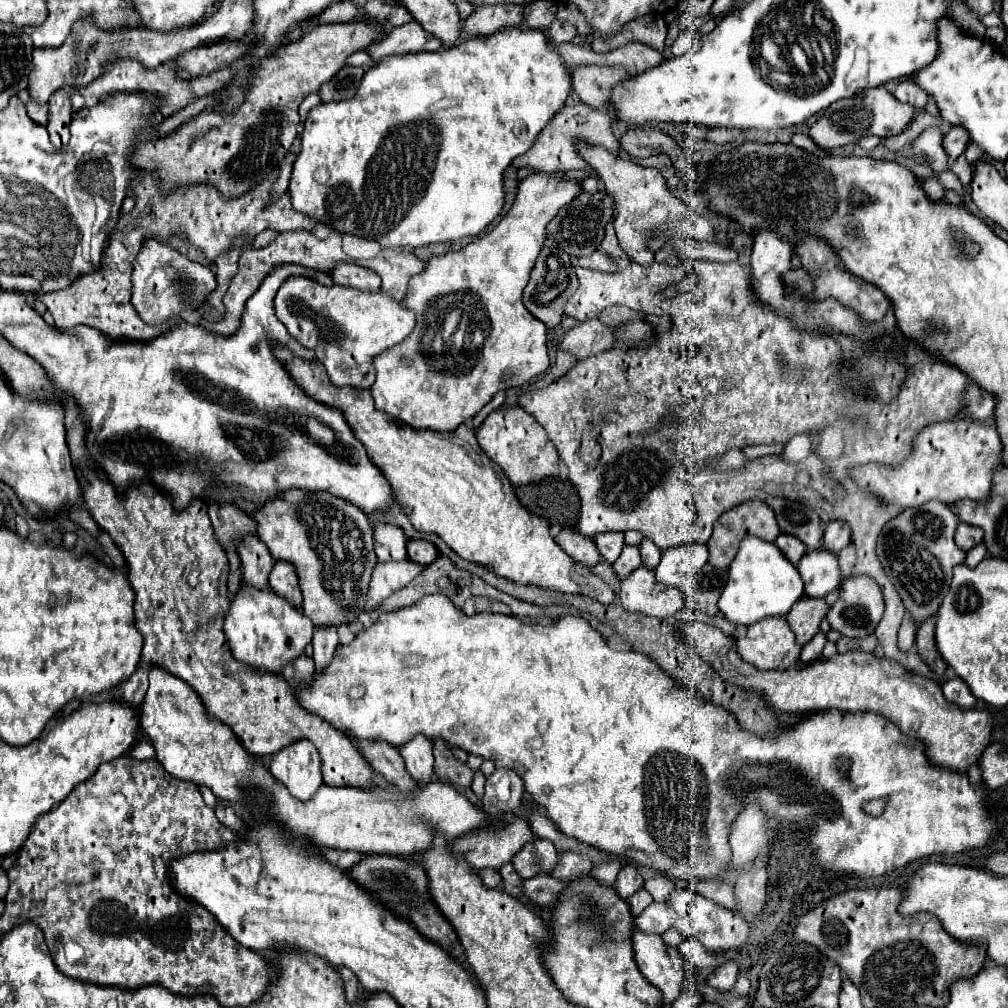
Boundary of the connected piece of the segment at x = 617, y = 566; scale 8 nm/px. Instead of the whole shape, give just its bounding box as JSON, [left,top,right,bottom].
[612,546,642,580]

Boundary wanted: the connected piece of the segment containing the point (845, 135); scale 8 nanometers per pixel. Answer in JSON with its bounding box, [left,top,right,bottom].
[810,88,914,150]

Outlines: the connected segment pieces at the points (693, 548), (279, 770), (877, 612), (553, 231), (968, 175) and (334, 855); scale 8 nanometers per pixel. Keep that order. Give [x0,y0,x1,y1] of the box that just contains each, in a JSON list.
[[656,544,708,586],[270,740,324,800],[828,576,884,638],[548,190,616,256],[950,144,982,188],[324,850,364,868]]

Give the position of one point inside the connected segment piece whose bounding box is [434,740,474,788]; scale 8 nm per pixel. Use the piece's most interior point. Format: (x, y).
(447, 767)

